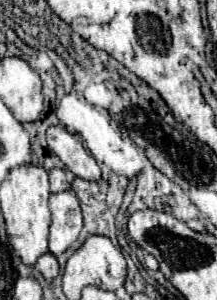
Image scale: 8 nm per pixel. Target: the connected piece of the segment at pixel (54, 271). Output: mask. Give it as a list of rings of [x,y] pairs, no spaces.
[[[43,254],[39,260],[37,260],[37,264],[35,264],[35,268],[45,276],[45,280],[53,280],[57,274],[59,274],[59,262],[57,262],[57,258],[53,256],[53,254]]]

